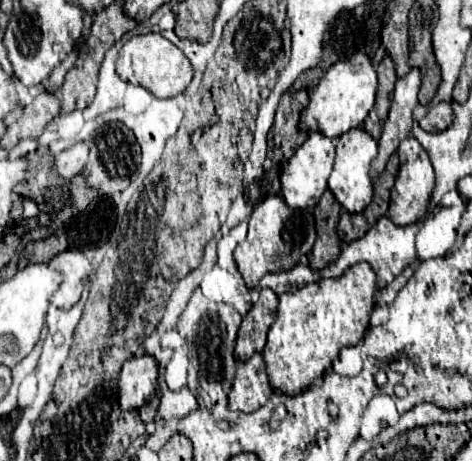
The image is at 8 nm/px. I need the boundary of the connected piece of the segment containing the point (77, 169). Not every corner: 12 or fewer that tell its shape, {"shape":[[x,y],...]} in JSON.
{"shape":[[88,145],[56,155],[56,171],[64,179],[82,173]]}

